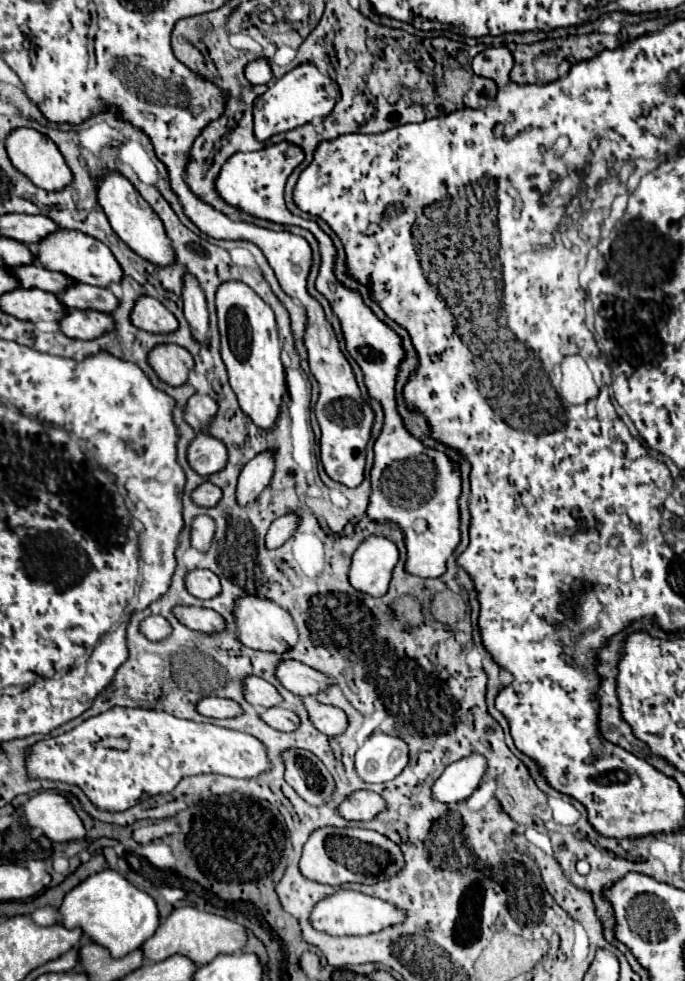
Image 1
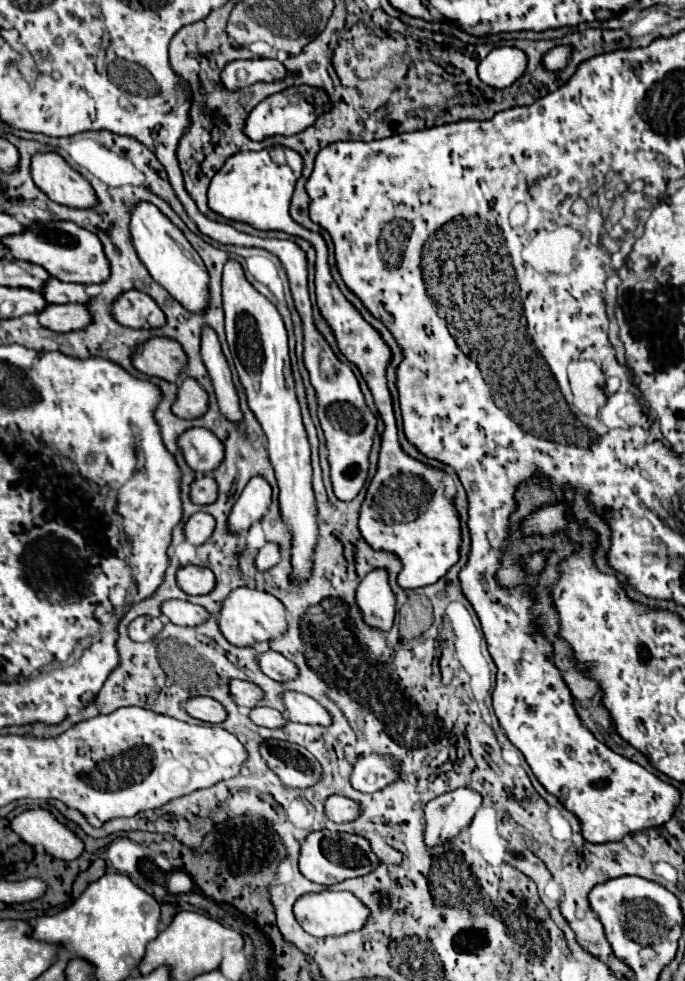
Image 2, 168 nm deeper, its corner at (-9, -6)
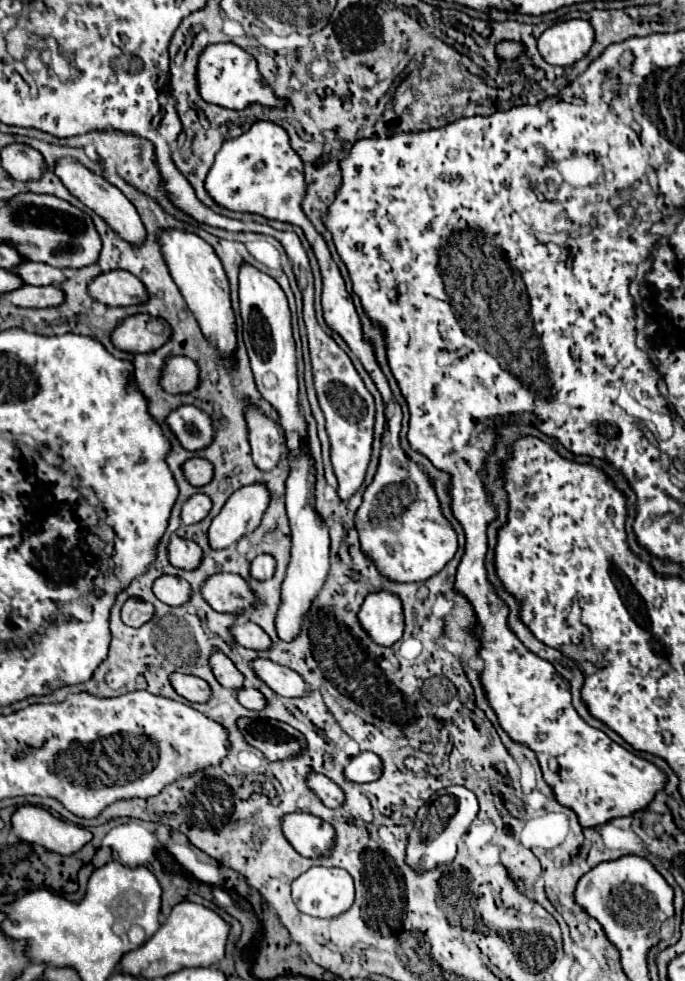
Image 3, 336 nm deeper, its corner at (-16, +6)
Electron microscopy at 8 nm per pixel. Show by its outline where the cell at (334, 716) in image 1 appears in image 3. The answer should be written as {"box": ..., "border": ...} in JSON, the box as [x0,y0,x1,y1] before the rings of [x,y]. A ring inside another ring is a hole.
{"box":[252,658,308,698],"border":[[[256,658],[256,660],[252,660],[252,670],[268,688],[272,688],[280,696],[296,698],[296,696],[304,696],[308,692],[308,686],[298,672],[294,672],[282,664],[276,664],[272,660]]]}

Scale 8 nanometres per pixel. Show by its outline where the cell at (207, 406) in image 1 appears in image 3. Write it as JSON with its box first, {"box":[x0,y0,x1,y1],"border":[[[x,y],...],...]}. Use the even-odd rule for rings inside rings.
{"box":[160,356,198,394],"border":[[[168,356],[162,366],[160,386],[170,394],[192,392],[198,386],[198,366],[186,356]]]}

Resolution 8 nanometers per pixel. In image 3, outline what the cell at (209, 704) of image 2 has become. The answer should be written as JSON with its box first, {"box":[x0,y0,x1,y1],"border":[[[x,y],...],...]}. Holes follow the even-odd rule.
{"box":[170,672,210,702],"border":[[[174,672],[170,676],[170,684],[188,702],[206,702],[210,698],[210,686],[208,686],[208,682],[196,678],[196,676]]]}

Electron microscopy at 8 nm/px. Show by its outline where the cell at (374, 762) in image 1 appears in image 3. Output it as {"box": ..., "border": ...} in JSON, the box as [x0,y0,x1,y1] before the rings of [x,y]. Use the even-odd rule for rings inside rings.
{"box":[344,752,382,784],"border":[[[360,752],[350,764],[344,768],[344,776],[350,782],[366,784],[374,782],[382,774],[382,760],[374,752]]]}

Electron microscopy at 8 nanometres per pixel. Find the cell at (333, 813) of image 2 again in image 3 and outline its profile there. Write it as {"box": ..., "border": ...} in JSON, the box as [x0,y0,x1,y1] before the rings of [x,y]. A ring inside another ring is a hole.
{"box":[306,772,344,808],"border":[[[316,772],[308,774],[308,776],[306,776],[306,786],[308,786],[308,788],[322,800],[322,804],[328,806],[328,808],[336,808],[338,804],[344,802],[342,790],[340,790],[330,778],[326,778],[324,774],[316,774]]]}

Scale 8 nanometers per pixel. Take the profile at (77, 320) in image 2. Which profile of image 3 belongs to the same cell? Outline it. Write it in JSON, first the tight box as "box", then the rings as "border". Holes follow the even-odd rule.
{"box":[2,284,64,308],"border":[[[24,284],[24,288],[16,288],[12,292],[4,292],[2,298],[22,308],[48,308],[64,302],[64,294],[58,286],[30,286],[30,284]]]}

